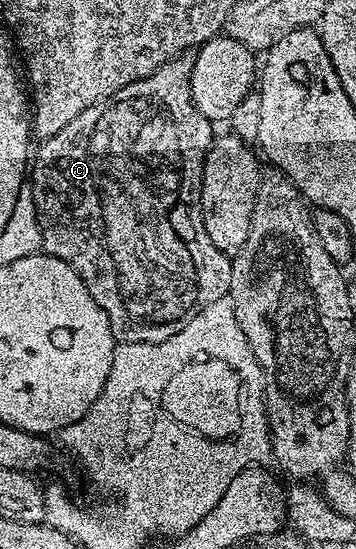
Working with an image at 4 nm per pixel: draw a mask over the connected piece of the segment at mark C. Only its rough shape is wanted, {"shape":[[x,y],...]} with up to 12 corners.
{"shape":[[195,50],[38,143],[42,249],[116,343],[231,292]]}

